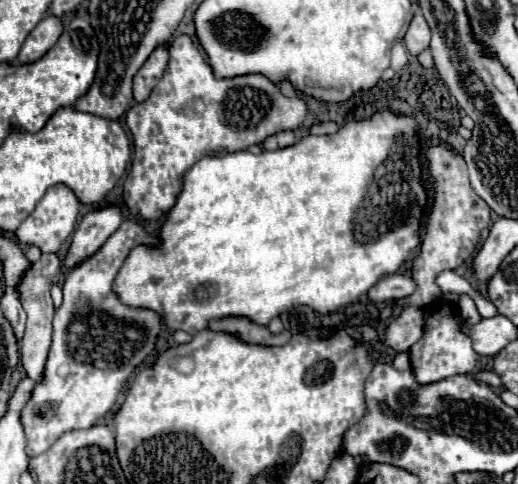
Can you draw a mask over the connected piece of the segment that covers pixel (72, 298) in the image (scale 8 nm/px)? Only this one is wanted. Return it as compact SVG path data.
M127 219L121 227L105 241L105 245L85 263L71 269L65 275L63 283L63 303L55 313L53 319L53 345L43 369L43 381L35 385L31 399L23 407L21 423L27 435L27 455L35 457L47 451L63 433L73 429L87 429L97 423L117 401L117 395L135 367L153 351L161 323L157 313L145 309L131 309L117 301L115 293L111 291L111 281L115 279L121 263L125 261L127 253L139 243L155 243L155 237L149 235L141 225Z

